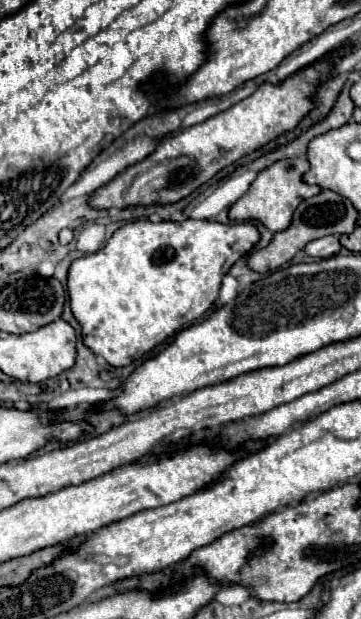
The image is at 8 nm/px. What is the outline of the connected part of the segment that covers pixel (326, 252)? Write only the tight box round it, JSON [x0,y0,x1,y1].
[304,236,340,258]

